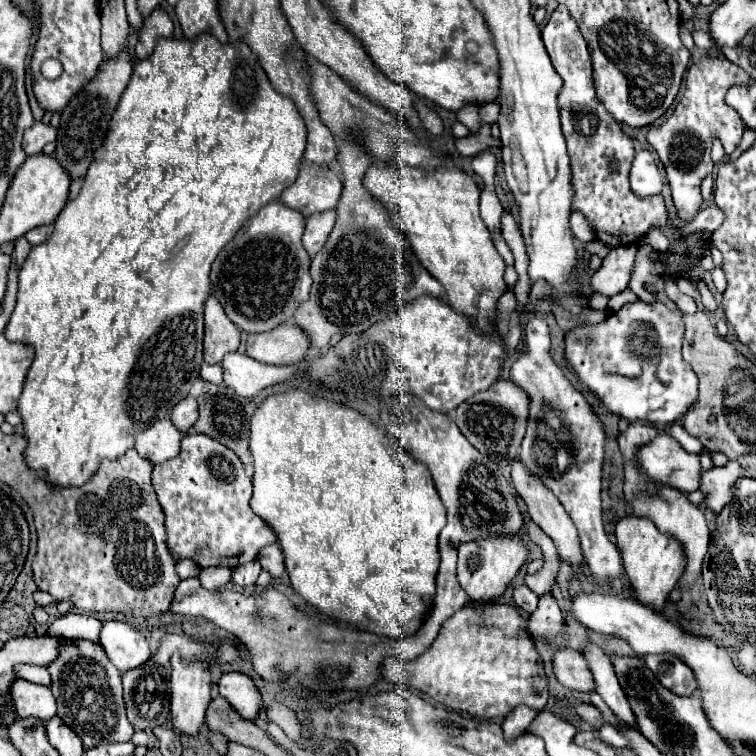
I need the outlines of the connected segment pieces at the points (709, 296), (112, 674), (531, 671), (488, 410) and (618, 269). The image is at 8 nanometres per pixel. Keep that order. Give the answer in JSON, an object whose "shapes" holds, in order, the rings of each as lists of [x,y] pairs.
{"shapes":[[[[700,282],[698,284],[698,292],[700,292],[700,296],[702,296],[702,304],[708,308],[708,310],[718,310],[718,302],[716,302],[716,298],[714,298],[714,294],[708,290],[708,286],[704,284],[704,282]]],[[[76,640],[74,644],[66,642],[60,646],[58,658],[48,666],[52,674],[52,694],[58,702],[58,716],[80,736],[84,748],[100,746],[100,744],[112,744],[112,742],[128,742],[134,734],[132,724],[126,718],[126,704],[122,698],[122,676],[116,670],[116,666],[108,660],[106,652],[100,644],[94,644],[90,640]]],[[[472,602],[460,608],[442,624],[438,638],[422,656],[418,656],[412,664],[402,664],[396,658],[386,658],[382,676],[390,682],[400,682],[416,688],[440,704],[452,710],[464,710],[476,718],[504,718],[518,704],[544,708],[548,700],[548,678],[544,674],[538,648],[526,632],[526,618],[522,618],[520,612],[508,604]]],[[[498,380],[488,390],[478,392],[454,412],[454,422],[468,442],[498,466],[508,466],[518,458],[528,422],[528,394],[510,380]]],[[[634,246],[612,248],[612,252],[604,258],[602,268],[592,276],[592,290],[614,296],[626,290],[630,282],[630,274],[634,270]]]]}

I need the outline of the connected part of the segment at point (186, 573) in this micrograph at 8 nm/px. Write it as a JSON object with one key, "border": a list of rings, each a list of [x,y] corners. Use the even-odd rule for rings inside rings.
{"border":[[[180,560],[176,566],[180,566],[180,578],[190,578],[200,574],[200,566],[190,562],[190,560]]]}

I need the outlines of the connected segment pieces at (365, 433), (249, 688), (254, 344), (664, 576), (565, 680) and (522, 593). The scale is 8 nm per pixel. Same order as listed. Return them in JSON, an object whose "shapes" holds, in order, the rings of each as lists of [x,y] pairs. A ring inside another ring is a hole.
{"shapes":[[[[288,390],[286,394],[276,394],[266,398],[252,416],[252,434],[250,434],[250,452],[254,456],[254,494],[250,500],[252,510],[258,516],[264,516],[264,522],[272,528],[278,538],[278,544],[284,552],[284,564],[292,588],[316,610],[332,618],[334,622],[354,624],[358,632],[372,632],[376,636],[404,640],[414,636],[422,626],[426,612],[432,606],[432,596],[436,594],[436,572],[440,564],[438,554],[438,534],[446,524],[446,508],[438,498],[438,492],[432,484],[430,472],[424,464],[412,460],[404,450],[398,448],[384,432],[380,432],[368,418],[364,418],[354,408],[340,406],[336,402],[320,400],[302,390]]],[[[240,672],[222,674],[222,678],[218,682],[218,690],[244,720],[258,718],[260,710],[264,708],[262,696],[260,696],[256,684],[246,674],[240,674]]],[[[284,322],[268,332],[248,334],[246,354],[264,364],[286,366],[306,358],[308,334],[296,322]]],[[[638,516],[622,518],[616,524],[616,540],[634,596],[638,598],[638,602],[648,604],[650,608],[660,612],[666,604],[666,596],[678,584],[680,572],[684,572],[684,550],[680,548],[678,540],[664,536],[650,518]]],[[[562,648],[554,652],[554,674],[558,682],[570,690],[578,692],[594,692],[596,686],[592,682],[592,672],[582,654],[572,648]]],[[[526,584],[516,586],[516,590],[514,590],[514,602],[526,614],[532,614],[538,608],[538,596]]]]}

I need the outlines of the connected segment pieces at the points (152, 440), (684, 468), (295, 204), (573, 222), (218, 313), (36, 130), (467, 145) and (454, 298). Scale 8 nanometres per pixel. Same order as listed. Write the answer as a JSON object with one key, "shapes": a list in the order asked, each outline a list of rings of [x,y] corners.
{"shapes":[[[[170,418],[156,420],[152,428],[136,434],[136,450],[140,456],[152,460],[154,464],[160,464],[164,460],[170,460],[172,456],[178,456],[182,436],[184,434],[172,424]]],[[[666,432],[638,450],[640,466],[652,482],[670,484],[682,492],[694,492],[700,486],[700,456],[686,452],[678,440]]],[[[302,164],[296,182],[282,192],[280,200],[286,206],[290,206],[290,208],[302,212],[306,218],[310,218],[316,212],[334,210],[336,204],[338,204],[340,192],[342,192],[342,180],[340,180],[340,176],[332,168],[316,168],[316,164]]],[[[572,212],[572,216],[570,216],[570,226],[572,226],[574,236],[576,236],[582,244],[588,244],[588,242],[596,240],[596,234],[588,228],[588,220],[586,220],[584,214]]],[[[210,296],[204,308],[206,336],[204,336],[204,362],[220,364],[226,352],[236,352],[242,340],[240,330],[226,318],[220,302]]],[[[34,122],[32,128],[28,128],[24,132],[24,150],[28,156],[38,154],[52,140],[56,140],[56,128],[52,128],[50,124],[44,124],[44,122]]],[[[484,124],[480,128],[480,134],[476,134],[476,136],[468,134],[466,138],[456,140],[456,150],[462,156],[476,156],[476,154],[484,152],[490,146],[492,146],[492,138],[490,138],[490,126],[488,124]]],[[[374,162],[364,176],[364,186],[370,190],[372,196],[376,196],[380,202],[392,208],[400,226],[406,230],[406,236],[418,260],[446,288],[446,302],[456,312],[468,316],[470,322],[484,332],[484,336],[492,336],[492,332],[496,332],[496,304],[498,304],[498,298],[506,292],[506,284],[502,278],[506,264],[496,252],[490,240],[490,232],[480,218],[480,212],[478,212],[480,188],[454,162],[444,166],[434,170],[432,174],[424,174],[418,168],[396,166],[396,162]]]]}

